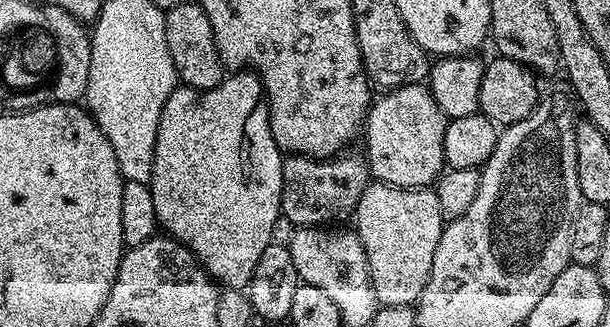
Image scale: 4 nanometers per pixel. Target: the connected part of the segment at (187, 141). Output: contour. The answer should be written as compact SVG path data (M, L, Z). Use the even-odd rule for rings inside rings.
M231 72L224 77L212 90L195 90L192 86L176 85L175 90L165 102L161 112L161 120L157 124L157 140L153 148L153 172L150 188L153 192L153 205L157 211L160 227L170 237L175 238L183 246L188 246L212 279L220 287L228 290L243 290L251 282L253 272L257 268L257 260L261 260L261 252L273 244L271 238L275 234L275 225L281 222L281 192L283 191L283 160L284 153L273 140L273 132L269 124L267 100L263 93L263 81L254 72Z

